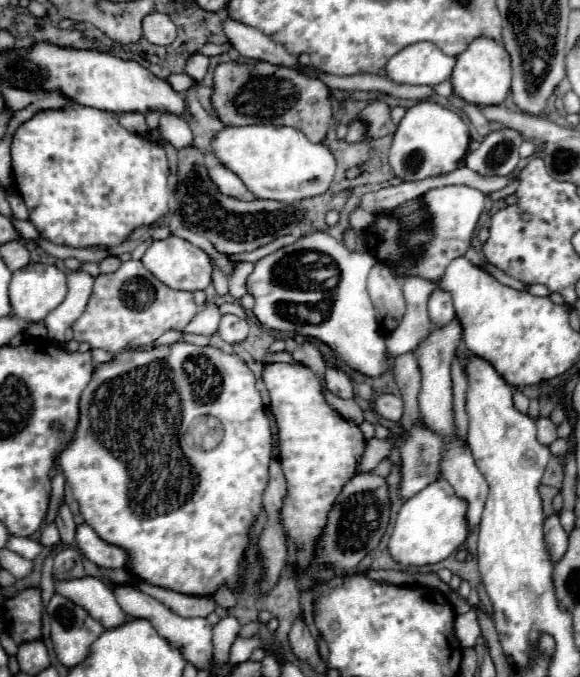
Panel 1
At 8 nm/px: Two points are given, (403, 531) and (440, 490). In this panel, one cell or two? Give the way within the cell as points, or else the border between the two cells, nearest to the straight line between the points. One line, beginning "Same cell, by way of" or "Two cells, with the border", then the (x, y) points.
Same cell, by way of (428, 515)

